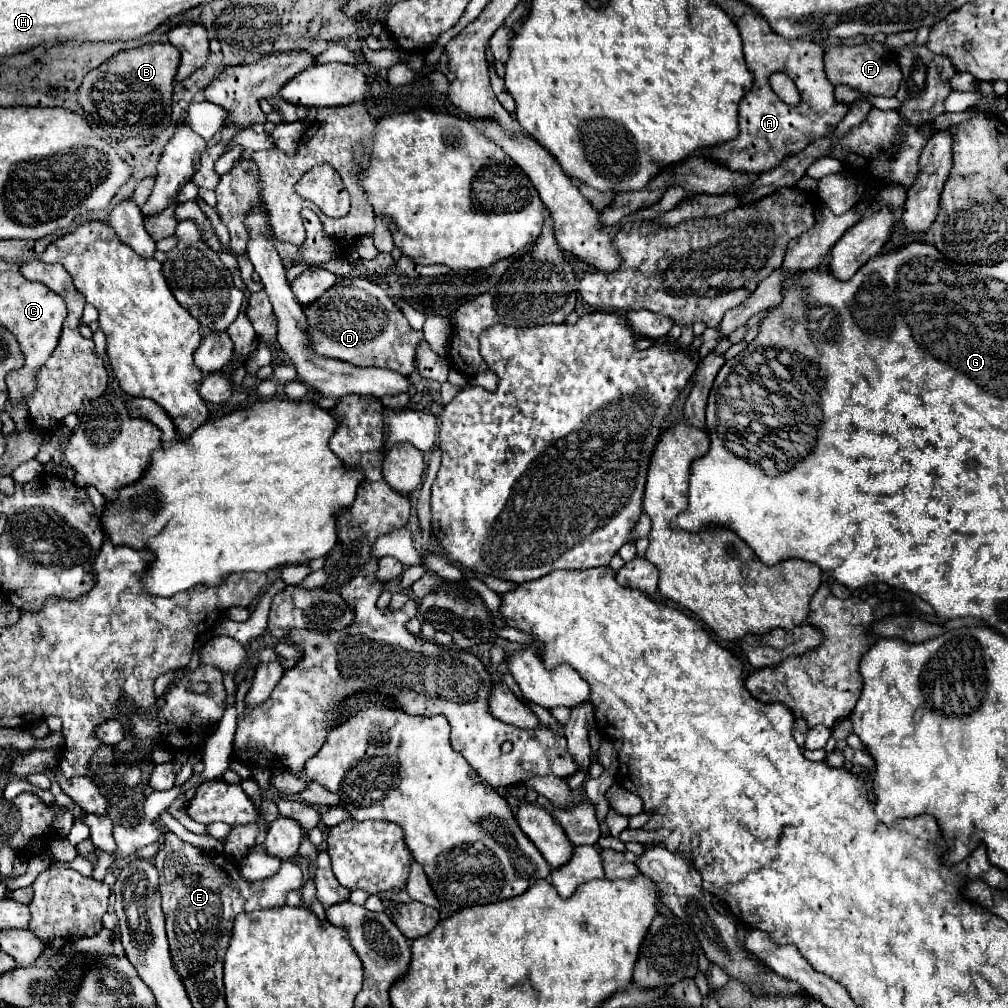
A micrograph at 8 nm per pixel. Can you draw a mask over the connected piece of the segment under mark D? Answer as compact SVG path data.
M345 278L331 286L321 298L303 306L307 316L309 346L319 356L329 356L353 366L381 366L409 376L415 370L415 348L421 332L407 324L403 312L387 294L367 278Z

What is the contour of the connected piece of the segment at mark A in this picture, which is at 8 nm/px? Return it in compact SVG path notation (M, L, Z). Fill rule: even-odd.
M741 30L740 35L743 38L743 53L746 65L753 74L753 88L743 96L743 100L739 104L739 136L733 142L723 142L723 144L711 146L709 156L715 162L721 162L721 166L725 166L729 170L759 174L763 170L769 170L769 168L777 166L785 156L801 152L811 140L831 134L833 128L845 118L847 104L839 104L833 98L833 84L825 78L825 72L823 72L823 48L817 46L815 42L809 42L809 40L803 40L803 38L787 40L787 38L783 38L775 32L765 32L765 30L763 32L761 30ZM773 70L775 72L785 72L795 82L797 90L801 92L799 106L785 104L771 90L769 76L771 76Z

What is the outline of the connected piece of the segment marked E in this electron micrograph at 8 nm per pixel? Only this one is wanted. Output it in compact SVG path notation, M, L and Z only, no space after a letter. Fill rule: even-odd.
M173 832L163 834L163 846L155 854L155 868L159 870L159 892L163 900L163 914L167 922L167 936L171 946L171 956L175 960L175 970L179 976L187 976L189 972L199 972L199 968L207 968L207 964L215 964L215 960L221 960L225 956L225 950L229 946L233 920L239 912L253 912L253 910L267 910L267 908L283 908L287 902L287 894L293 890L299 890L303 886L303 870L295 862L281 863L277 874L259 882L249 882L241 876L241 870L233 858L221 860L221 856L213 856L211 852L205 852L203 848L197 848L193 844L183 842Z

